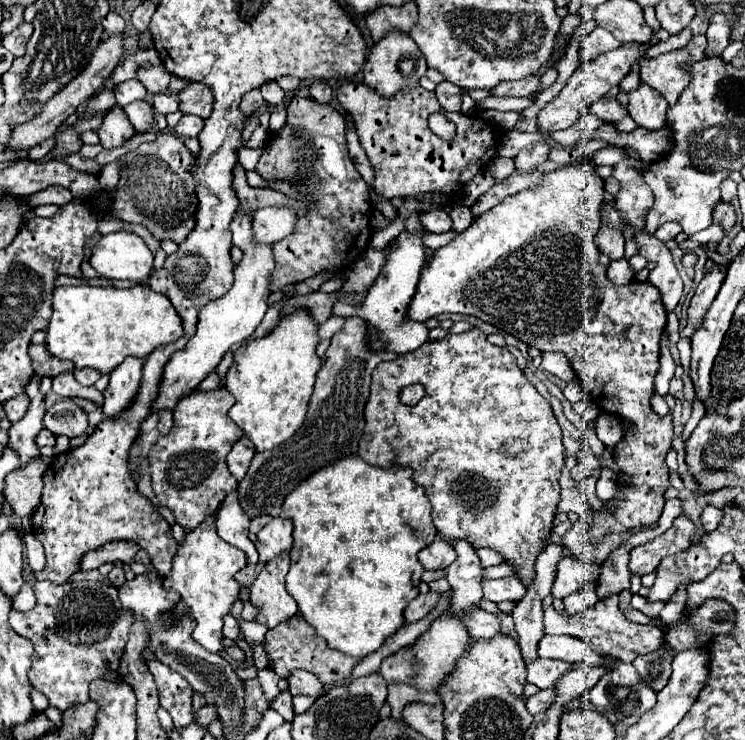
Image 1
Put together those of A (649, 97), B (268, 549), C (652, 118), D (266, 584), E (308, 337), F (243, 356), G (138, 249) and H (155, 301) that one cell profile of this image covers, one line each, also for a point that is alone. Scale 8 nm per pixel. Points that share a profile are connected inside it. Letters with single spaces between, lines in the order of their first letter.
A C
B
D
E F
G
H

